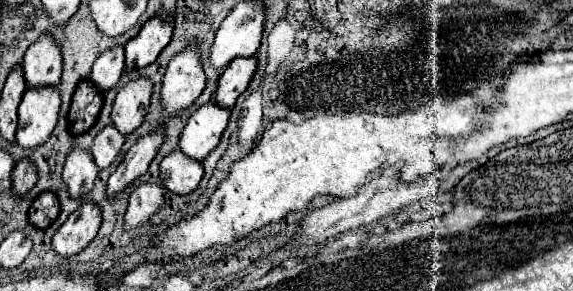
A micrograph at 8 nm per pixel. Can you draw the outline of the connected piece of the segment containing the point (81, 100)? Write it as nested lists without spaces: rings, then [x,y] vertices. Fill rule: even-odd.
[[[82,81],[76,87],[76,93],[72,97],[72,105],[68,111],[68,127],[74,137],[80,133],[86,133],[98,119],[98,113],[102,109],[102,95],[90,87],[90,81]]]

